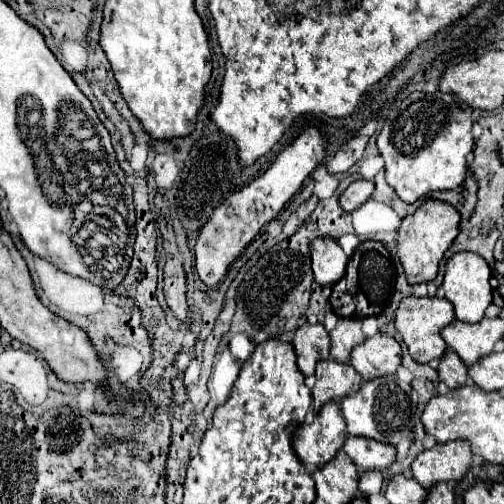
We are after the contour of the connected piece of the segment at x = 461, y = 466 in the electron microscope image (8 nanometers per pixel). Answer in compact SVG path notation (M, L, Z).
M452 440L422 450L412 462L412 474L422 488L428 488L436 482L460 480L468 472L470 462L472 452L468 440Z

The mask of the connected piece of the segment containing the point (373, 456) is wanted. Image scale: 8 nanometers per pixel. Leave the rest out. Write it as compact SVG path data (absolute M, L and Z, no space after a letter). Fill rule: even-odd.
M348 438L342 450L360 470L386 470L396 458L394 446L384 446L384 442L372 442L368 438Z

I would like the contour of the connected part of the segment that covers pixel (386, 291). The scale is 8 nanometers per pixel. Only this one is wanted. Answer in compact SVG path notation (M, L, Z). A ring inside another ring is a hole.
M364 240L354 250L354 254L346 266L344 278L340 278L332 286L330 304L340 318L380 316L390 306L392 296L396 292L400 294L400 298L410 296L412 286L408 284L408 280L404 276L404 268L400 266L400 260L394 252L394 246L388 246L388 244L378 242L378 240Z

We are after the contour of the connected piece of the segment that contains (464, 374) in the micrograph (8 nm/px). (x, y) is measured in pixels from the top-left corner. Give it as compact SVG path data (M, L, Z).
M446 350L444 356L440 358L440 366L438 366L438 374L440 380L450 388L460 388L466 384L468 380L468 368L464 366L464 362L460 360L460 356L454 350Z

